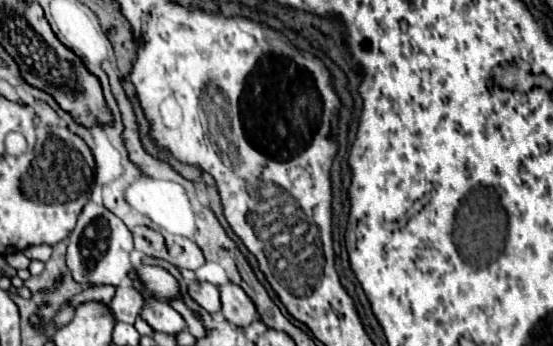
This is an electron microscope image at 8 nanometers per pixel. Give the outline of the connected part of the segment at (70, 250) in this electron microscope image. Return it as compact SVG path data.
M87 202L83 208L77 226L73 228L69 236L67 246L67 268L77 284L93 284L93 286L119 286L119 282L127 276L131 270L129 264L129 252L133 250L133 238L127 226L107 208L95 202Z

